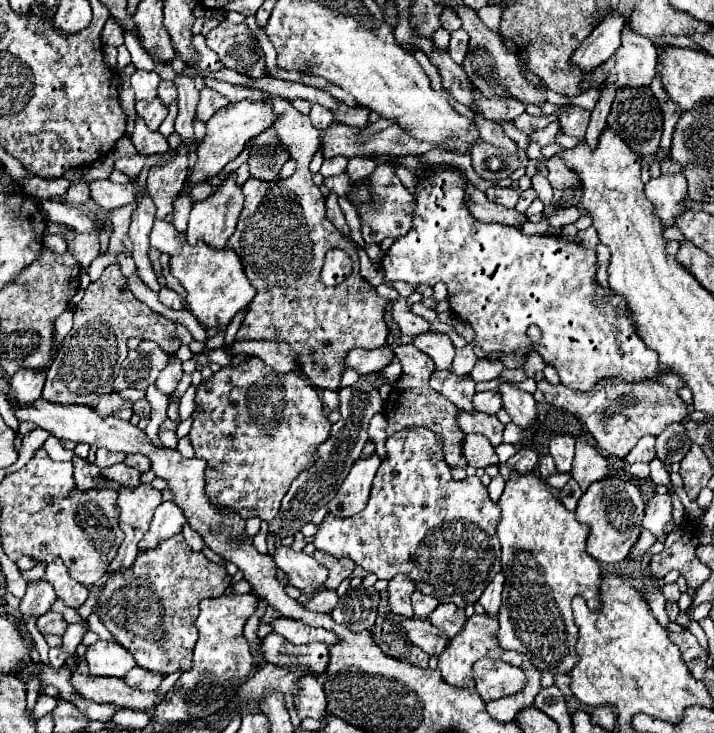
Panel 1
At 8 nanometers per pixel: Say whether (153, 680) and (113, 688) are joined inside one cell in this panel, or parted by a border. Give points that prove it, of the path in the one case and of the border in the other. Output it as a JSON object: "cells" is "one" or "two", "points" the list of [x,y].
{"cells":"two","points":[[123,678],[125,684],[128,684],[130,687],[139,689],[140,691],[154,692],[158,688]]}

